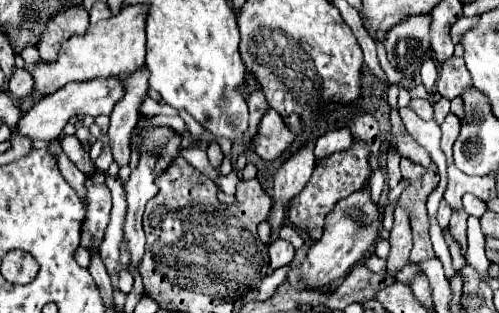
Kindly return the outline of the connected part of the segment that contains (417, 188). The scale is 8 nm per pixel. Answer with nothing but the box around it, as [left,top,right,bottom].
[399,158,439,264]

